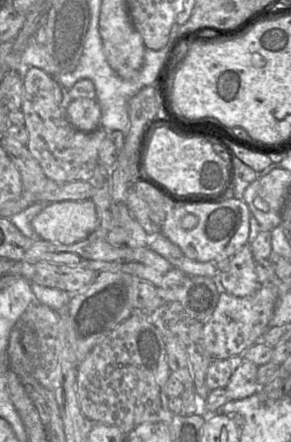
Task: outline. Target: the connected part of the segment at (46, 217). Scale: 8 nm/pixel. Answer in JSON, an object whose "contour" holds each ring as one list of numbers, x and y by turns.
{"contour":[[92,199,51,202,31,225,43,240,72,245,87,239,97,228,96,206]]}

